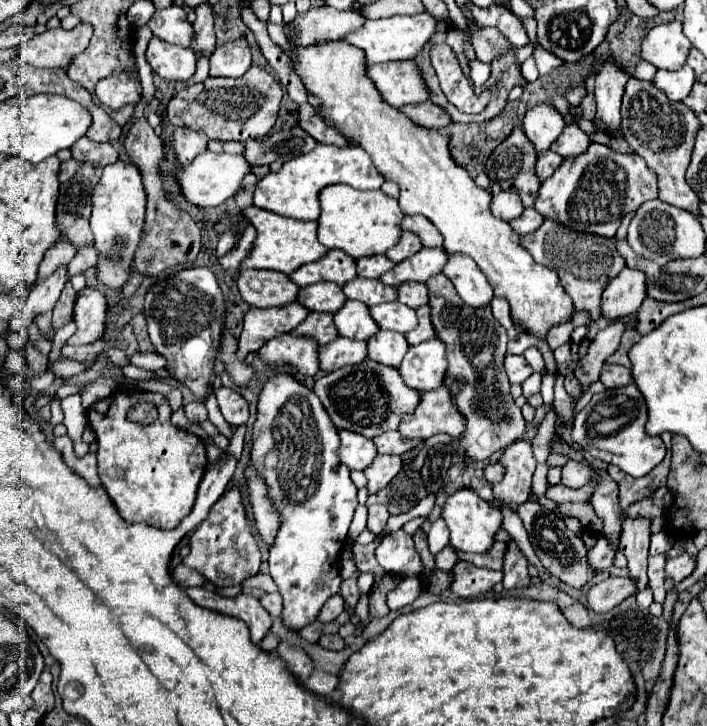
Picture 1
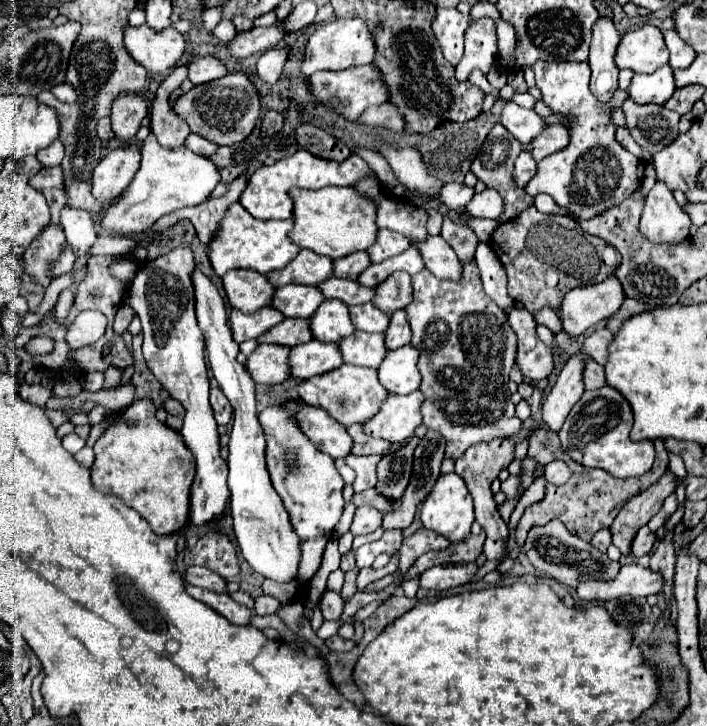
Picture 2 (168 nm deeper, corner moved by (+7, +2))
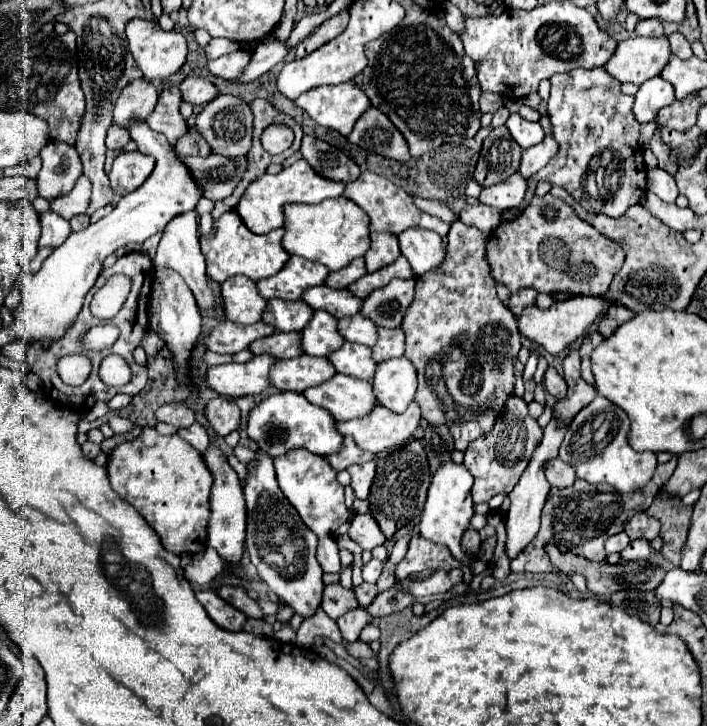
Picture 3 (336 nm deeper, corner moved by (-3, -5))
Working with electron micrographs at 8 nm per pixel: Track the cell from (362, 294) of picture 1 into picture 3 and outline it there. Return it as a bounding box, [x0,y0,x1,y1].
[302,285,362,319]

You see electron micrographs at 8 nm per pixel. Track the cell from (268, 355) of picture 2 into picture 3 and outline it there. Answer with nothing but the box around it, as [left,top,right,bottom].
[204,355,274,397]

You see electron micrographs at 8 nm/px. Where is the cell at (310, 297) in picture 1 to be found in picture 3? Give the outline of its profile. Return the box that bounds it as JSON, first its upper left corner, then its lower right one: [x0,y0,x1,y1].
[262,299,310,333]

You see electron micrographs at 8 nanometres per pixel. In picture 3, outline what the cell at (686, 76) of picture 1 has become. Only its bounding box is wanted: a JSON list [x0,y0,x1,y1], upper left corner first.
[634,77,674,123]

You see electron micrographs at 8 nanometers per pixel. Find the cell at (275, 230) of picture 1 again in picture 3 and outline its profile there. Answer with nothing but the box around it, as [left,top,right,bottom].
[200,211,290,283]

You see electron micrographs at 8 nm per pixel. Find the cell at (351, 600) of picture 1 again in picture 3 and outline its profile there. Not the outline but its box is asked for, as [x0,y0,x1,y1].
[354,583,380,609]

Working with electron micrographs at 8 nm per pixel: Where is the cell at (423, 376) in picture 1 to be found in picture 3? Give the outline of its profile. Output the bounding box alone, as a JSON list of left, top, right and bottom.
[372,359,418,413]

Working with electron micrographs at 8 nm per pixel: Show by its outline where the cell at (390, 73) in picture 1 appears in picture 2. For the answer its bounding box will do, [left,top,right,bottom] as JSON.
[310,64,390,120]

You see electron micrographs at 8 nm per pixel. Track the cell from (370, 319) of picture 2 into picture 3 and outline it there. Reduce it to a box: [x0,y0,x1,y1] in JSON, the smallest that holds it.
[338,315,376,347]

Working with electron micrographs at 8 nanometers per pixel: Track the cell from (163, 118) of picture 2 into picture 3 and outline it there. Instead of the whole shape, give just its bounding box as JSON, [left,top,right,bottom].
[146,85,188,143]

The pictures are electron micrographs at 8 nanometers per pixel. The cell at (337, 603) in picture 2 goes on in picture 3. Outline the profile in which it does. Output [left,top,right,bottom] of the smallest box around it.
[336,607,374,643]

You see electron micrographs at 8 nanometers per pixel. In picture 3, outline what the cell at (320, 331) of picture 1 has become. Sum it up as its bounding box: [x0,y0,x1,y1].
[248,331,302,359]

